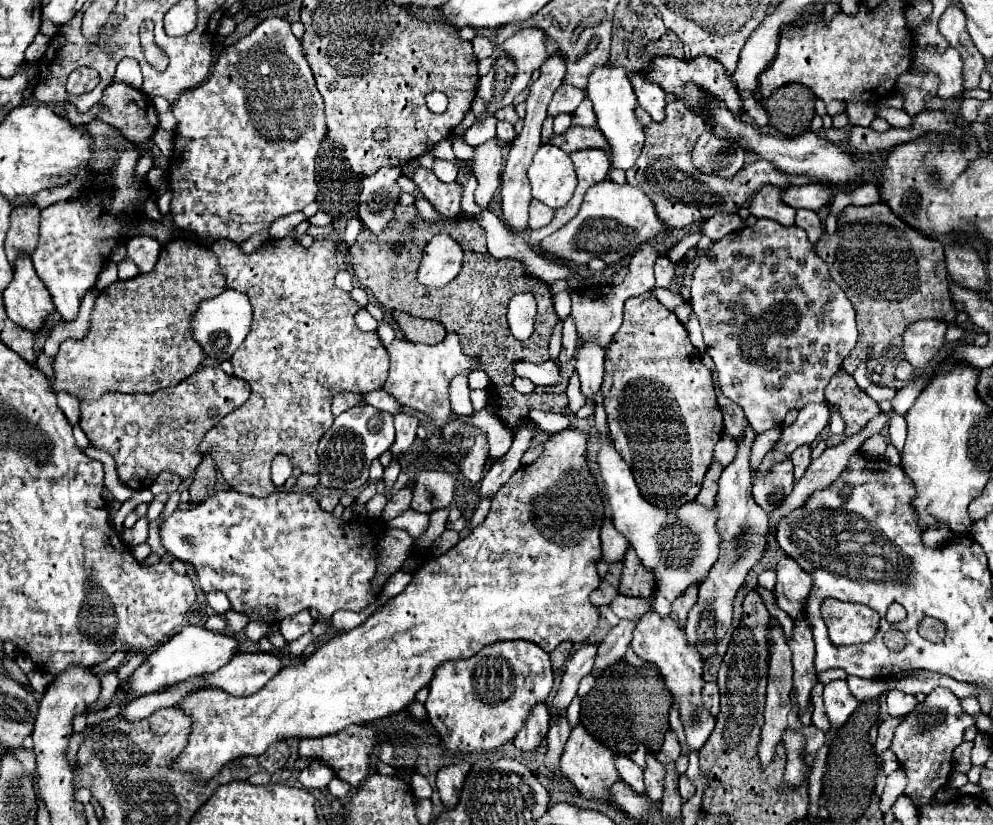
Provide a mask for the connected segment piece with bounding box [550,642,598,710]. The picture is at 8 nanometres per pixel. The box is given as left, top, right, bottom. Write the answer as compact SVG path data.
M590 642L590 644L584 644L580 646L566 662L566 670L562 674L562 682L560 682L560 688L552 700L552 706L550 708L568 708L568 704L572 702L572 698L576 696L576 690L578 690L578 682L590 674L592 666L594 666L594 658L596 658L596 652L598 652L598 642Z

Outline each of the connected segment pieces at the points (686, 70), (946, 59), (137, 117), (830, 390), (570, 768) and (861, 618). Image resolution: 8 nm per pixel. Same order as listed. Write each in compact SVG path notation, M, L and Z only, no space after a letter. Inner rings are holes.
M664 56L664 58L658 58L656 64L652 66L652 70L648 70L648 78L656 84L660 84L666 92L670 94L682 94L682 86L686 82L694 82L696 86L708 90L710 94L714 94L716 98L722 98L726 102L726 106L730 108L730 112L734 112L734 116L738 116L740 112L744 112L742 108L742 100L736 92L736 86L734 82L730 82L726 76L724 76L724 68L720 68L720 64L708 60L708 56L700 56L700 60L678 60L678 58L670 58L670 56Z
M914 46L912 72L936 74L940 78L938 96L954 98L964 92L962 88L962 60L960 54L948 46L944 52L938 52L934 46Z
M112 82L108 88L104 88L102 102L98 102L94 106L94 110L90 110L90 112L78 112L70 102L64 102L64 108L68 112L68 120L73 125L84 125L88 123L88 120L102 120L102 122L114 126L116 130L120 130L136 146L146 146L150 142L152 134L158 128L158 114L154 110L152 100L142 90L136 90L136 88L132 88L130 84L124 84L124 82Z
M842 368L832 376L830 384L826 386L826 400L838 406L846 422L846 436L858 434L870 418L880 414L878 404L856 384L854 376L844 372Z
M582 724L574 726L570 732L570 738L564 746L562 758L560 758L560 768L562 776L566 776L586 798L600 798L604 802L608 800L608 784L620 780L614 764L612 764L612 752L604 744L600 744L596 738L592 738Z
M826 598L820 606L820 612L828 626L830 640L836 644L870 642L878 632L880 616L868 606Z

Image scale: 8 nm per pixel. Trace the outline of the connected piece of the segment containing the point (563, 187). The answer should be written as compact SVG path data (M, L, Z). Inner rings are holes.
M542 144L528 168L528 180L532 184L532 198L550 208L560 208L572 198L576 188L574 164L558 146Z

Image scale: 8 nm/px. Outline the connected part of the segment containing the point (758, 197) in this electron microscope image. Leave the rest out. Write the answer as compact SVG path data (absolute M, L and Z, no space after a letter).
M764 184L752 198L750 214L754 214L756 218L770 218L784 226L792 226L796 210L792 206L788 206L786 202L782 202L786 190L788 190L788 186Z

